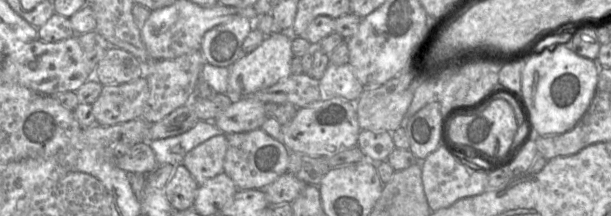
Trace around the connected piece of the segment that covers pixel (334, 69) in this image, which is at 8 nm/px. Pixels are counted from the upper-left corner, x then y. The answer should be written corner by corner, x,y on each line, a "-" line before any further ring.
329,64
319,85
325,96
344,98
350,102
355,102
365,89
349,64

